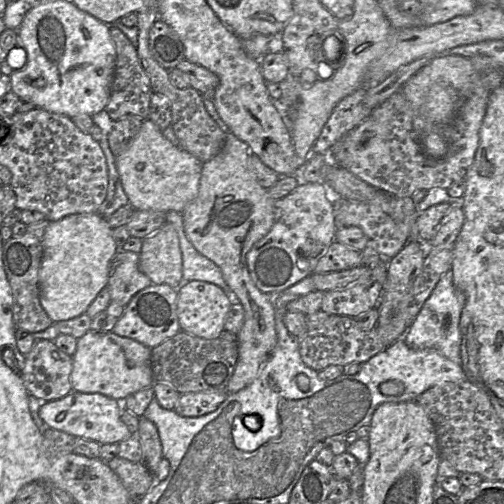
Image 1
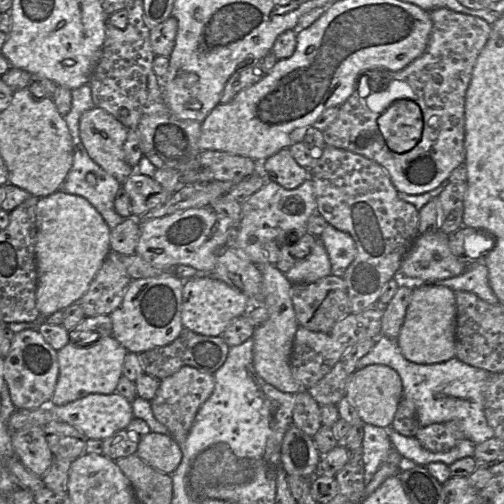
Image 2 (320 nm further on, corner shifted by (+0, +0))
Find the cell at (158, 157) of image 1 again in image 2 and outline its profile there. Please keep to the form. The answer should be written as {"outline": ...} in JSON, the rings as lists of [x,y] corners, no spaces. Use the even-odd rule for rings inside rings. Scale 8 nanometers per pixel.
{"outline":[[[94,106],[94,108],[85,111],[81,115],[79,132],[81,141],[89,157],[120,183],[123,184],[135,172],[135,169],[127,163],[123,149],[128,135],[128,129],[115,117],[105,110]]]}

